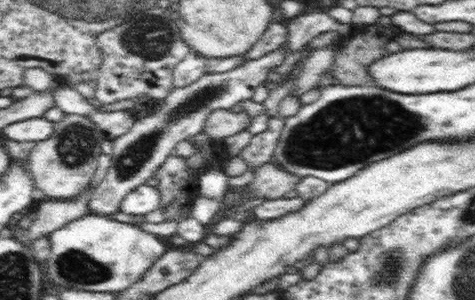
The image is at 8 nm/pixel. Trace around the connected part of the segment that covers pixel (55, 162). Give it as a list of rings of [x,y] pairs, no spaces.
[[[63,114],[63,118],[53,122],[53,135],[47,140],[29,144],[27,151],[28,169],[31,170],[31,180],[35,181],[38,194],[48,200],[70,200],[81,193],[93,174],[98,169],[98,158],[101,147],[107,140],[105,133],[90,119],[82,114]]]

